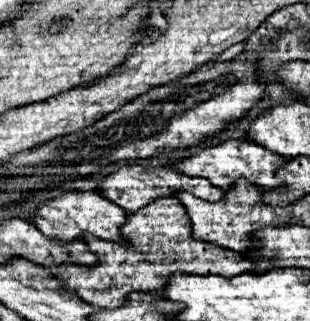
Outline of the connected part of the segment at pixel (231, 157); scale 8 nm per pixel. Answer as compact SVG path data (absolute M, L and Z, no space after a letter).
M230 139L230 141L224 141L216 147L200 147L198 155L184 159L182 163L176 165L176 169L190 175L190 177L204 177L212 185L216 185L224 191L226 191L226 187L232 187L238 179L248 179L250 183L254 183L262 189L276 189L276 187L286 185L284 181L280 181L276 177L276 171L284 163L286 163L286 159L282 159L282 155L274 155L272 151L266 151L264 147L258 147L258 143L254 143L254 141Z

